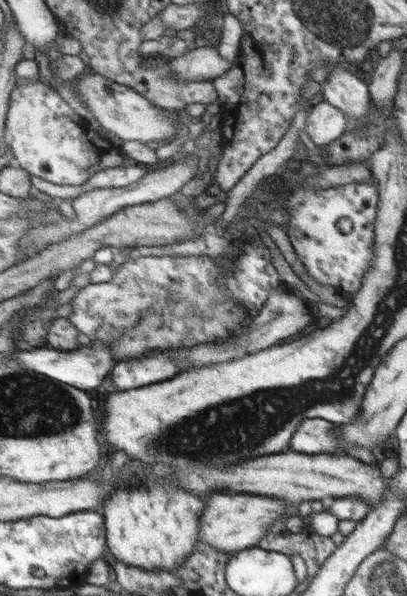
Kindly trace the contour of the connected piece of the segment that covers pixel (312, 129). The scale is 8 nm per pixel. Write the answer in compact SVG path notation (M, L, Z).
M321 101L311 106L304 120L304 132L315 146L337 140L347 126L347 116L328 102Z

